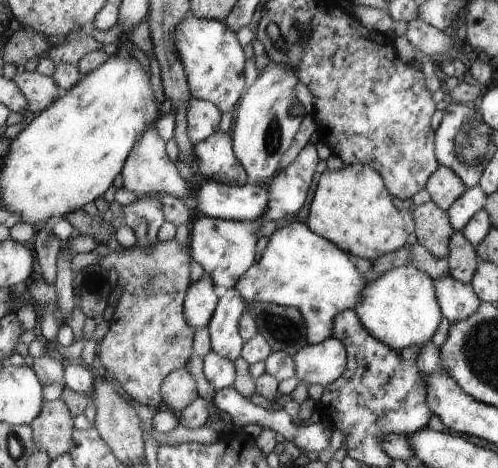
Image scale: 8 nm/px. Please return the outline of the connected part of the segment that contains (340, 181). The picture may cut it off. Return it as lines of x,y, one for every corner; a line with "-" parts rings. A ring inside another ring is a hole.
361,164
344,165
339,170
327,168
319,175
306,224
339,249
371,262
405,248
407,243
403,217
395,209
383,177
375,168

